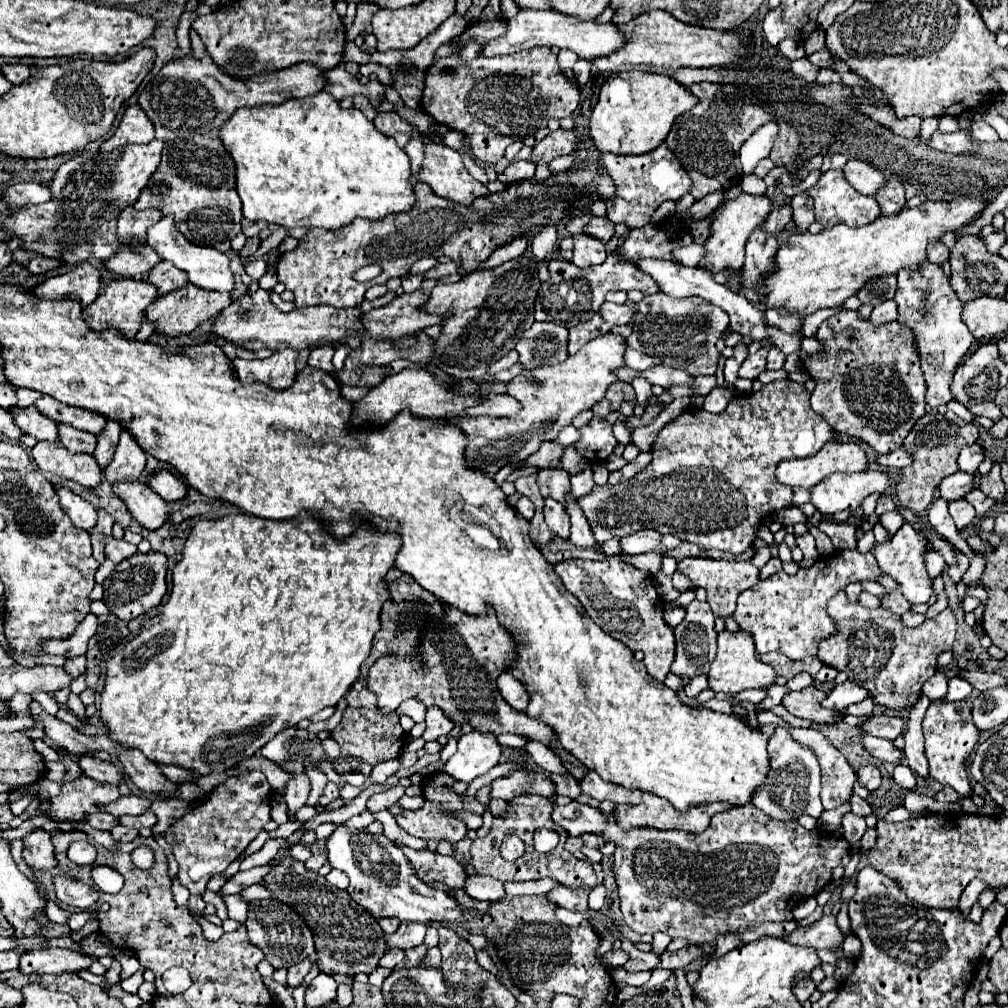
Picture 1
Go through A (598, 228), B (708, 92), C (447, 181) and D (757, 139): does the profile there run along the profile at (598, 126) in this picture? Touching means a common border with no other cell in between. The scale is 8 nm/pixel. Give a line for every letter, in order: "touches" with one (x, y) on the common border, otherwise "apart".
A: apart
B: touches (684, 111)
C: apart
D: apart

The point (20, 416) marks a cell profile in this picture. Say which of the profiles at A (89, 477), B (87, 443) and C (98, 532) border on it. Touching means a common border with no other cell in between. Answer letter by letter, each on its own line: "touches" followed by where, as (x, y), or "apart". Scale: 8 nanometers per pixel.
A: touches (48, 440)
B: touches (57, 432)
C: apart

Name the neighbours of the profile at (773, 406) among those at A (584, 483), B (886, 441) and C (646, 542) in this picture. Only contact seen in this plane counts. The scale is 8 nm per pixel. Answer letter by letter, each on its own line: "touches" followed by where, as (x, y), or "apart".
A: touches (586, 493)
B: touches (820, 414)
C: touches (642, 529)

